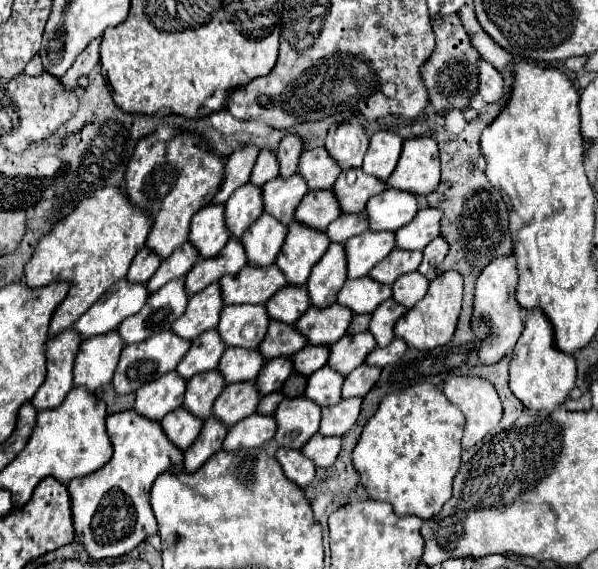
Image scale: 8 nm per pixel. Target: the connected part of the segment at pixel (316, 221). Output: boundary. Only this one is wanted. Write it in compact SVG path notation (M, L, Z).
M330 190L308 192L294 212L296 222L320 232L324 232L326 226L334 222L334 218L338 216L340 216L338 202L334 202L334 194L330 194Z

